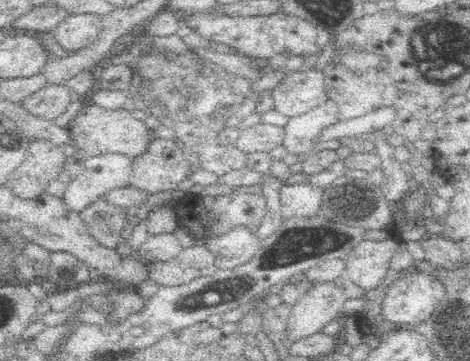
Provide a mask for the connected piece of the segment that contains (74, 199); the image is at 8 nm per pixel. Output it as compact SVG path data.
M104 153L86 159L86 171L74 177L64 193L64 203L72 211L84 211L100 195L128 185L130 159L118 153Z

